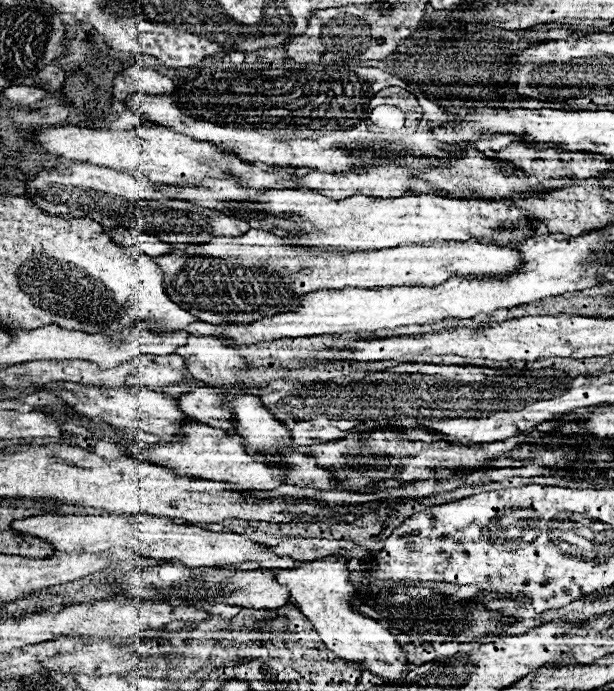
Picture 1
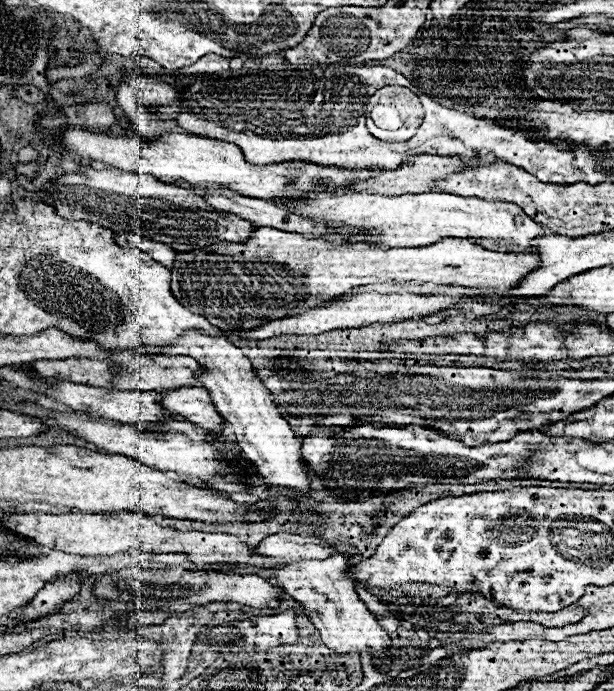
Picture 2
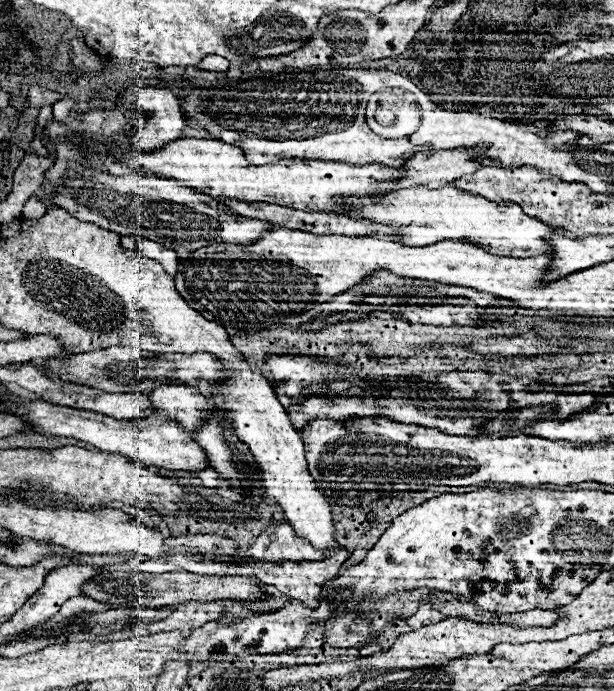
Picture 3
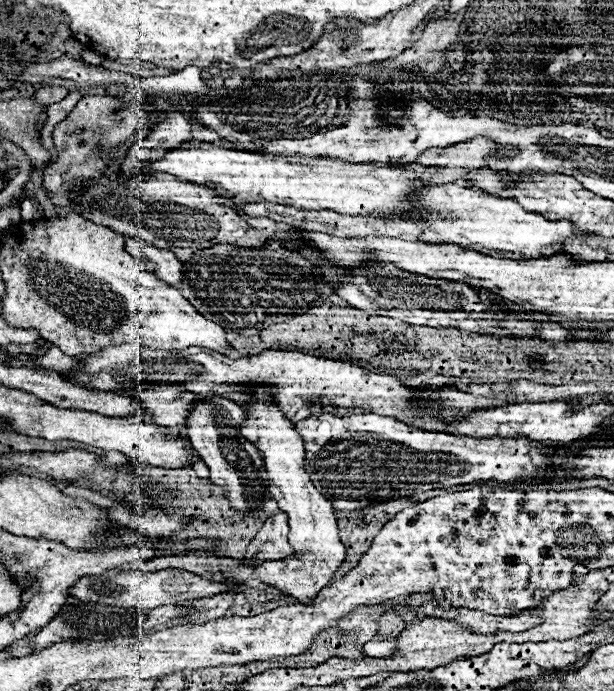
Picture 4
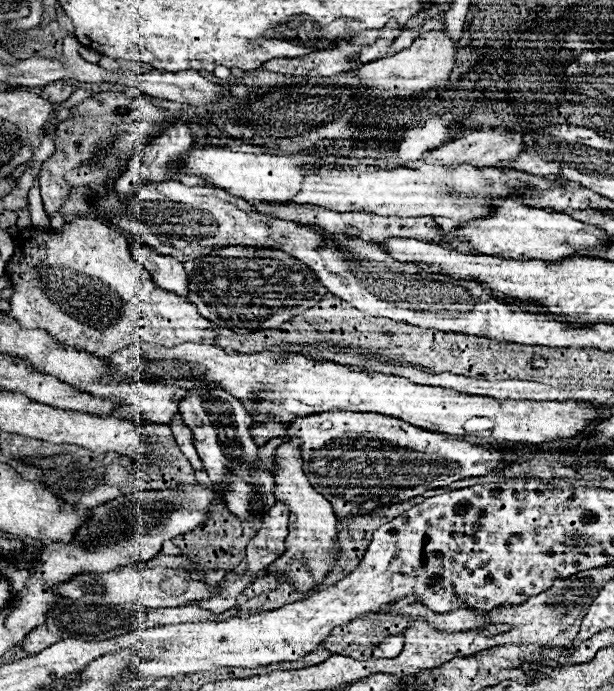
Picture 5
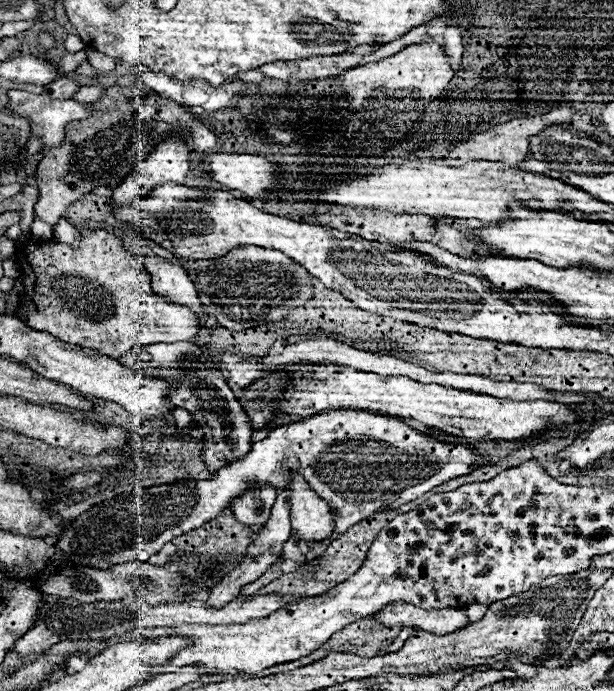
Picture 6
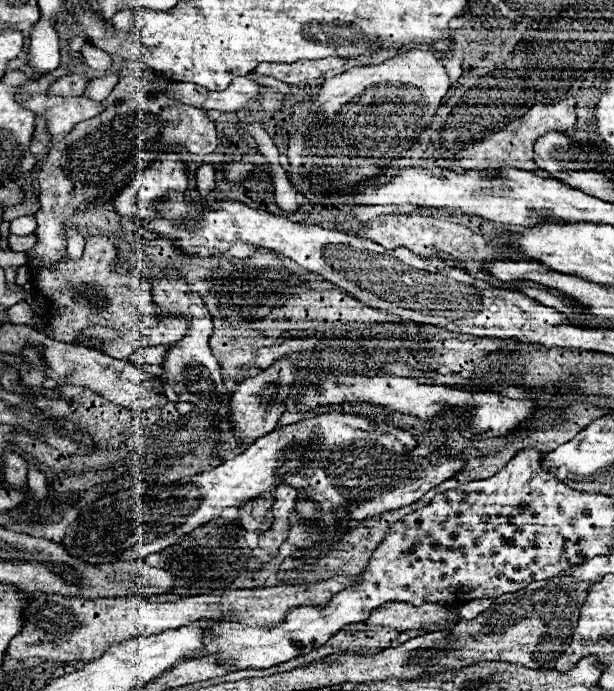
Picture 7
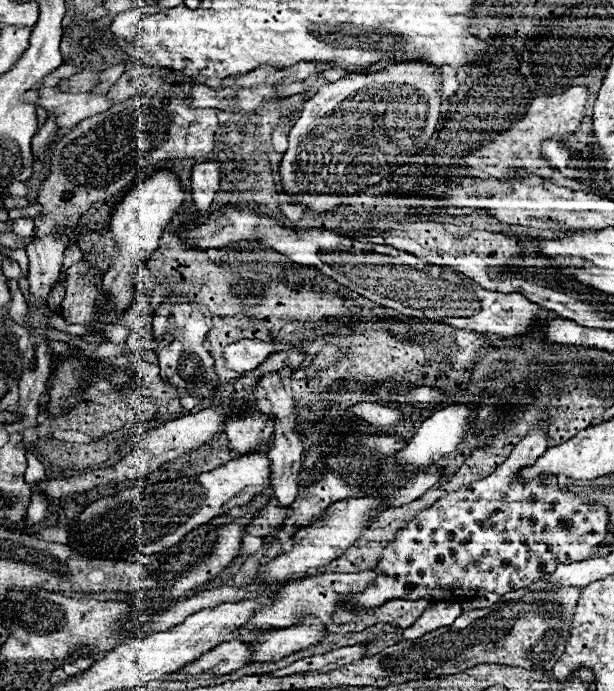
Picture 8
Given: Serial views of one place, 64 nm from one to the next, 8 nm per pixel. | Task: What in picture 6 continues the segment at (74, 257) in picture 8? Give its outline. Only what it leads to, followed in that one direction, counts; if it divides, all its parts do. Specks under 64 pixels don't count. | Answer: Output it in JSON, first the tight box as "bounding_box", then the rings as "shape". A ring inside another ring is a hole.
{"bounding_box":[54,218,81,248],"shape":[[[63,218],[56,224],[54,234],[59,242],[69,244],[73,248],[77,248],[81,239],[80,232]]]}

